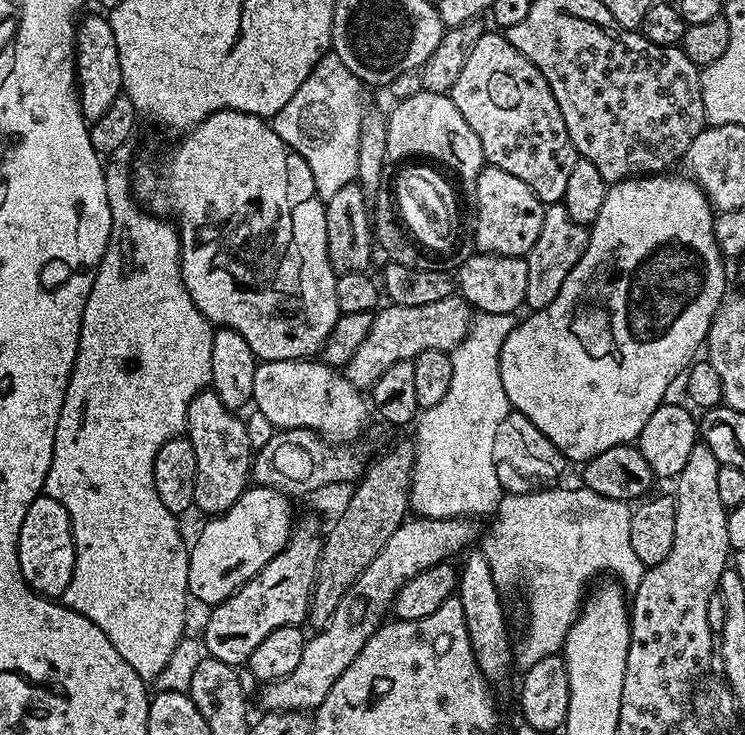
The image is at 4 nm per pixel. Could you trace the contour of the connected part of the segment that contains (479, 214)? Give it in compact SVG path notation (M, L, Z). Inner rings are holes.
M486 166L478 174L474 182L476 188L476 248L488 252L491 256L527 257L528 251L538 242L538 233L542 231L542 218L545 205L536 197L534 190L522 182L522 178L514 178L514 174L506 174L506 170L498 170Z

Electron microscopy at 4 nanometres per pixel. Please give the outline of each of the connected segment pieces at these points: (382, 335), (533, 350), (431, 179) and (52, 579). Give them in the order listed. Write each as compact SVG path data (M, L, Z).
M459 294L442 298L442 302L430 302L430 306L398 306L389 303L381 307L372 319L372 329L370 334L366 334L366 342L358 346L354 358L350 358L346 365L348 381L355 388L371 390L383 371L394 366L394 362L413 361L418 354L422 354L422 350L450 353L452 348L460 345L462 338L466 338L473 315L472 305Z
M644 174L639 178L620 180L609 187L606 202L602 202L602 210L598 210L598 218L591 224L588 233L588 249L582 258L566 274L566 282L562 282L562 290L558 290L558 298L550 302L550 306L535 309L525 320L521 319L514 330L502 342L501 378L502 387L506 390L511 407L521 412L561 451L568 462L592 460L602 450L610 450L619 444L632 444L639 441L642 426L654 414L660 404L665 403L668 387L672 380L685 375L686 369L697 359L696 351L705 347L708 331L714 322L716 312L726 299L724 292L724 263L714 230L716 221L714 209L708 195L700 189L699 184L687 175L668 176L672 174Z
M405 165L394 183L394 203L405 227L421 247L430 252L448 249L456 238L458 208L449 182L435 167Z
M36 496L34 502L30 502L30 510L26 510L26 518L22 518L22 530L18 534L16 549L22 578L29 588L37 596L63 597L66 586L70 586L76 565L76 547L66 506L49 496Z

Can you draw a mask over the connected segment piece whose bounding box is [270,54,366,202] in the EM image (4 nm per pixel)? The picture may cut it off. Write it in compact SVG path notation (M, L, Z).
M329 54L310 70L294 98L290 98L290 102L286 102L286 106L282 106L282 110L270 120L278 138L289 144L304 159L306 166L310 166L316 194L325 202L334 198L342 186L353 183L359 174L359 136L366 113L360 91L360 79L346 70L346 62Z

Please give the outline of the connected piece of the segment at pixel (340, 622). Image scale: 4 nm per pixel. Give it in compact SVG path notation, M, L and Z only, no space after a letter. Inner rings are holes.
M408 518L403 524L390 534L386 546L378 550L378 558L362 570L362 574L346 590L342 602L334 610L330 622L319 629L316 636L309 635L304 641L302 658L298 666L286 678L265 683L259 689L261 709L268 712L299 712L301 710L315 710L330 694L330 686L338 682L342 670L358 658L362 646L379 630L389 615L392 603L396 601L396 592L414 574L434 566L438 562L436 556L436 532L424 518Z

